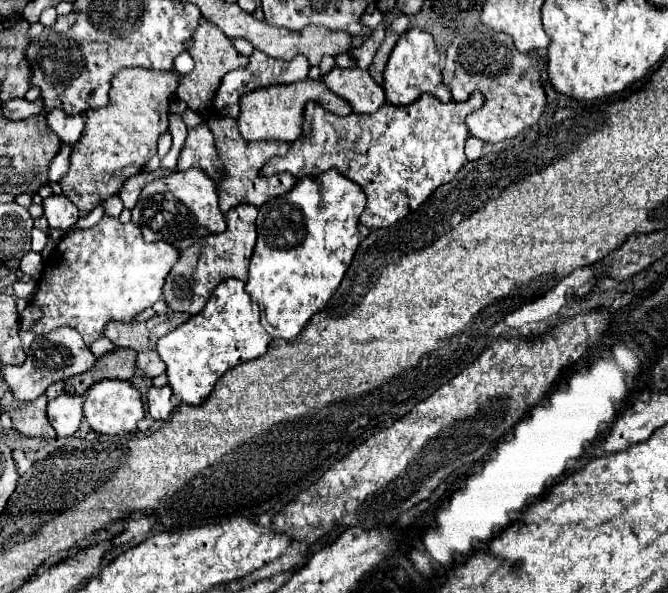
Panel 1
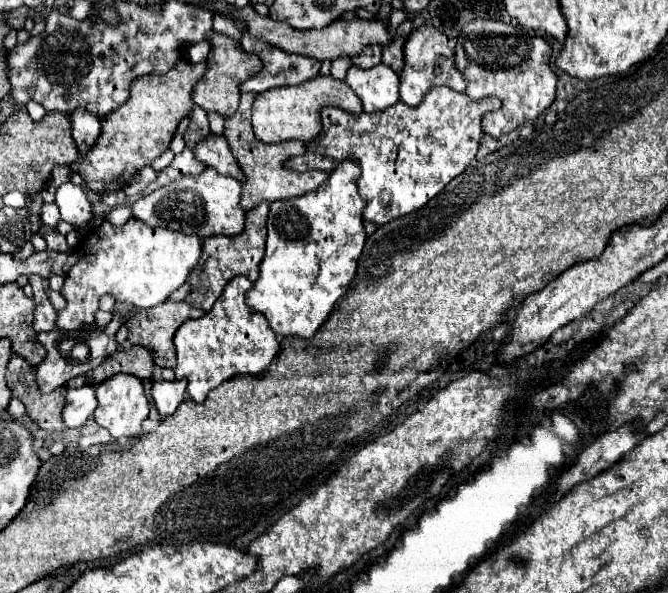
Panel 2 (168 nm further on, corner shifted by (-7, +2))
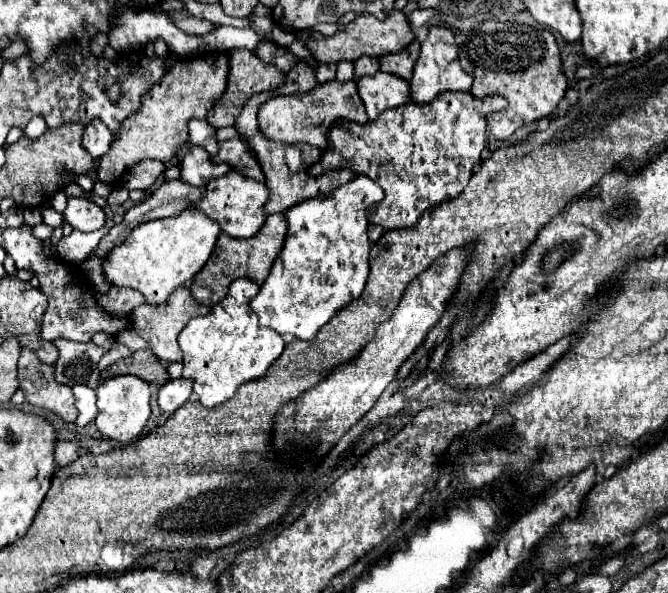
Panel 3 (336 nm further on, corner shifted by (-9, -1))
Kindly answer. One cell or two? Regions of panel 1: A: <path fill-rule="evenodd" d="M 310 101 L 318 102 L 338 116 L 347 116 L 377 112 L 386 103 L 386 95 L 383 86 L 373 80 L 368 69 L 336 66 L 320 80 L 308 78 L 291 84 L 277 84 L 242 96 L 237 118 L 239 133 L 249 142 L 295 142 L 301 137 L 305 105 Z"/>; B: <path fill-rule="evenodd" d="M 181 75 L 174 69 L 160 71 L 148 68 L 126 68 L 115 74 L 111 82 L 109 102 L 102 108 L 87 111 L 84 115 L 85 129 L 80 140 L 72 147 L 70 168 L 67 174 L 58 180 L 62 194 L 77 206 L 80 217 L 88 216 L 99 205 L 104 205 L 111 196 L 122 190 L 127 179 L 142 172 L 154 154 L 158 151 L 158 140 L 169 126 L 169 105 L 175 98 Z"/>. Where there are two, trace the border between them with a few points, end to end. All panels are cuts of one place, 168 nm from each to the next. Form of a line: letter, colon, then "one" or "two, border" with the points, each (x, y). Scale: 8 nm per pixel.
A: two, border (322, 78), (327, 87), (348, 102), (353, 112)
B: one

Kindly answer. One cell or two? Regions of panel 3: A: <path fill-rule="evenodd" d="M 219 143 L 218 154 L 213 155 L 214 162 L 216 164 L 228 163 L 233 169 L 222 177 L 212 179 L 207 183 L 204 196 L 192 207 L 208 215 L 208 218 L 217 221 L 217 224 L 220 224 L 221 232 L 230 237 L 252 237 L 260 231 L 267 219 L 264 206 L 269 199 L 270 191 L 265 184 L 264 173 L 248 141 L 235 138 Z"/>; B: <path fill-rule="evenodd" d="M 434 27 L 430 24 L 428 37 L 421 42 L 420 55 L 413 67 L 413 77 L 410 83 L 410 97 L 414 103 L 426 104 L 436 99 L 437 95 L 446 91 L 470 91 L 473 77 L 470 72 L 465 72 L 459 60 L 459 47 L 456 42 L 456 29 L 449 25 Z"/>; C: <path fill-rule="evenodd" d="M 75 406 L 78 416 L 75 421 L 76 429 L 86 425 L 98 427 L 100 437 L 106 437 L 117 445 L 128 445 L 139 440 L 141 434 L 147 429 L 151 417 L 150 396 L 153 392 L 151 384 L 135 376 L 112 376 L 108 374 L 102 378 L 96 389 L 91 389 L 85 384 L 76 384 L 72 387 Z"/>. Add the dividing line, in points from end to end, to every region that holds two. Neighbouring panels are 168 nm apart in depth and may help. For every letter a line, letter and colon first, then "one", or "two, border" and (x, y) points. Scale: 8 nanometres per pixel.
A: two, border (233, 169), (249, 176), (264, 182)
B: one
C: two, border (95, 390), (97, 412), (93, 418), (93, 424)

